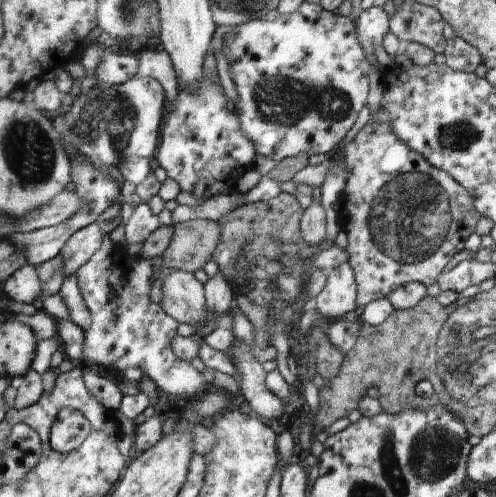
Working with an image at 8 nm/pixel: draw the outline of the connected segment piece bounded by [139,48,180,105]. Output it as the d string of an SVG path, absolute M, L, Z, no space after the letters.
M162 48L154 51L146 49L140 54L139 60L139 75L156 78L159 82L164 82L164 90L167 91L167 101L173 105L180 90L172 56Z

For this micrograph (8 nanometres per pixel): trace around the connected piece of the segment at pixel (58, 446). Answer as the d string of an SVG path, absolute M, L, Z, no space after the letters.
M66 407L52 428L52 447L61 454L79 450L91 437L93 425L89 416L81 411Z

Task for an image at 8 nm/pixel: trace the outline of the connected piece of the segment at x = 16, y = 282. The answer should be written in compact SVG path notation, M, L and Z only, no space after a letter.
M28 262L17 274L14 274L3 287L3 293L12 301L27 304L40 304L44 298L44 283L37 268Z

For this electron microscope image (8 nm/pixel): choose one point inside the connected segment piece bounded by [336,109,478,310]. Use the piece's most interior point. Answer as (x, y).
(404, 219)

